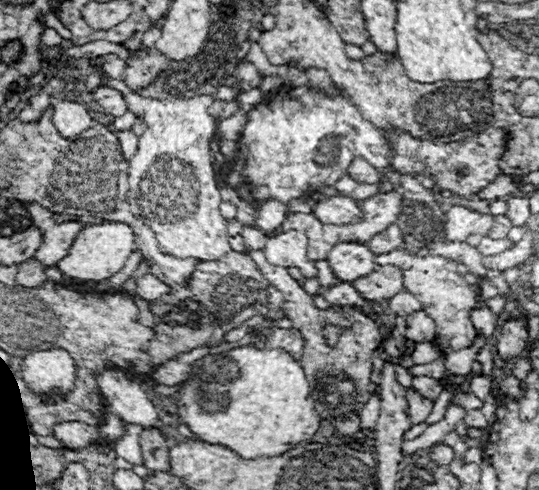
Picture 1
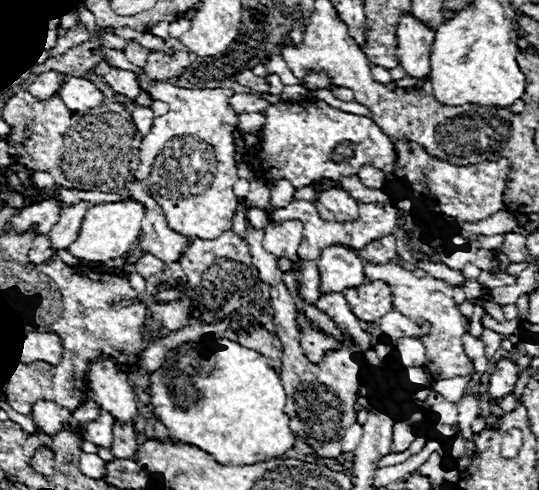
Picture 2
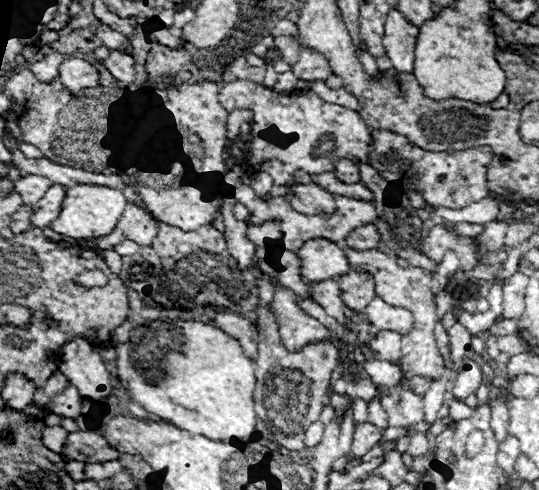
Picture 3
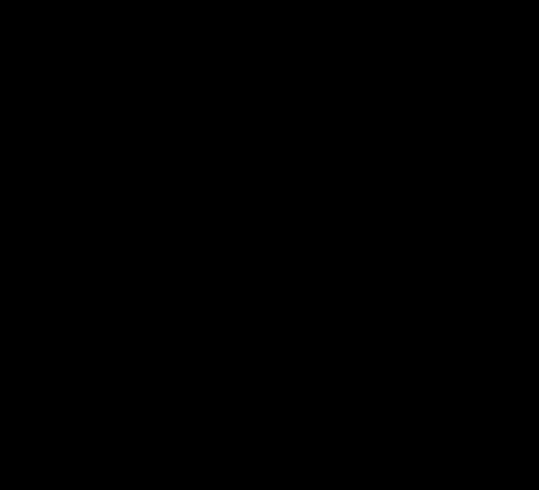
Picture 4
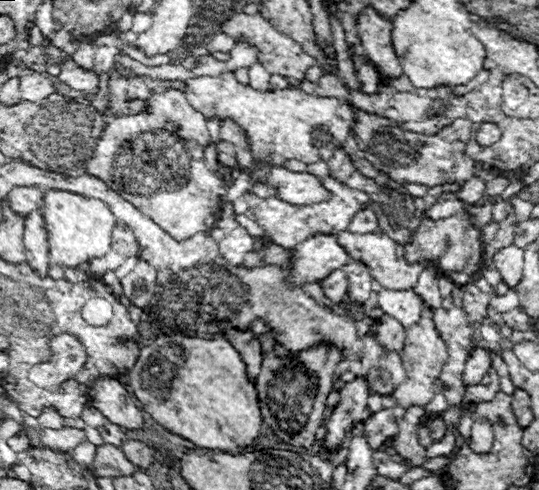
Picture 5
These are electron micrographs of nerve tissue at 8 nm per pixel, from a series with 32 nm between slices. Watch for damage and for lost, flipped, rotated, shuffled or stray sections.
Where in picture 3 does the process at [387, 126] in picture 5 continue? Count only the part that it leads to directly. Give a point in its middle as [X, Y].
[456, 181]

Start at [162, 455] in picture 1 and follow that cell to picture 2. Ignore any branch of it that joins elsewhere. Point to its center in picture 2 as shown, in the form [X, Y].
[125, 437]

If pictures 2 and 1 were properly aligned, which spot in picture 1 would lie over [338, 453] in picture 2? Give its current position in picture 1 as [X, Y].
[359, 431]

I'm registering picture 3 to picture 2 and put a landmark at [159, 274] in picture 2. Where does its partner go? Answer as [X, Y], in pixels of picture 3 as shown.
[135, 258]

